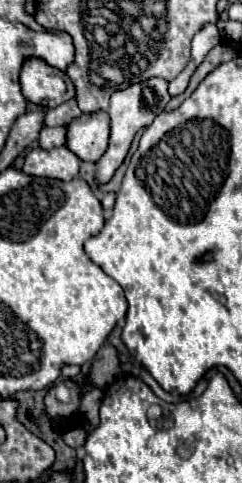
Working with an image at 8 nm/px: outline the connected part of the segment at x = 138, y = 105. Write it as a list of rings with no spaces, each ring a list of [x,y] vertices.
[[[149,78],[145,82],[131,84],[129,88],[111,94],[111,106],[109,106],[111,138],[109,138],[107,152],[97,162],[97,182],[107,182],[115,174],[115,170],[121,166],[121,162],[125,160],[125,156],[129,152],[129,146],[133,142],[133,136],[141,128],[149,126],[153,122],[153,118],[165,110],[165,106],[167,106],[169,100],[171,100],[171,96],[167,92],[167,82],[163,78]]]

